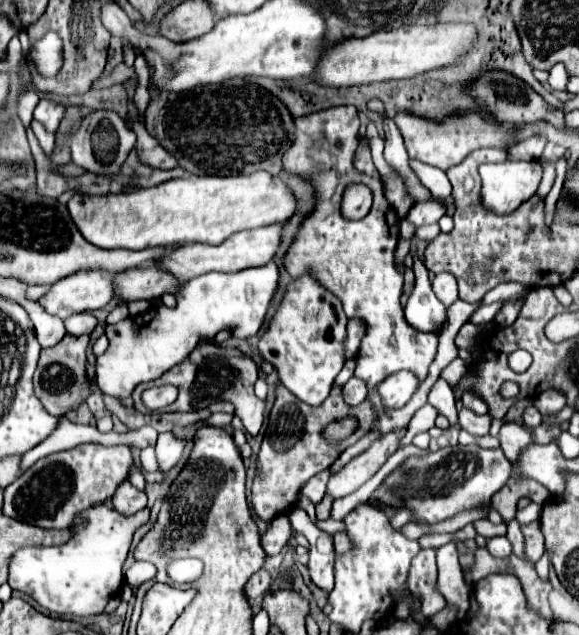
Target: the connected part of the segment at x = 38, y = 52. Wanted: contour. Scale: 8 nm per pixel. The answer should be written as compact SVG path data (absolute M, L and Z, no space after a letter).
M49 31L45 37L41 37L27 53L27 59L33 59L39 73L45 77L53 77L61 67L61 53L63 45L57 33Z

